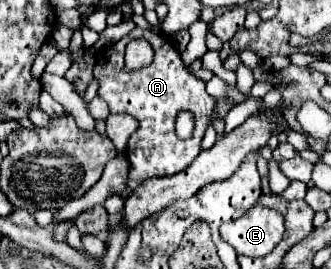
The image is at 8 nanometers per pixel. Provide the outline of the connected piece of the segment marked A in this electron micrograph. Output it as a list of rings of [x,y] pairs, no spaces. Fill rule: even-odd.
[[[135,28],[113,46],[97,52],[93,78],[99,84],[97,96],[109,104],[111,114],[131,114],[139,122],[139,128],[131,134],[127,144],[127,160],[129,160],[127,192],[133,192],[147,178],[177,174],[193,162],[193,158],[199,154],[201,138],[207,126],[211,124],[215,98],[207,94],[205,82],[185,68],[185,62],[181,60],[181,54],[171,38],[157,36],[143,28]],[[133,38],[149,40],[155,58],[147,68],[125,72],[123,54],[125,46]],[[179,110],[191,110],[195,114],[195,130],[189,140],[177,140],[175,136],[175,116]]]

